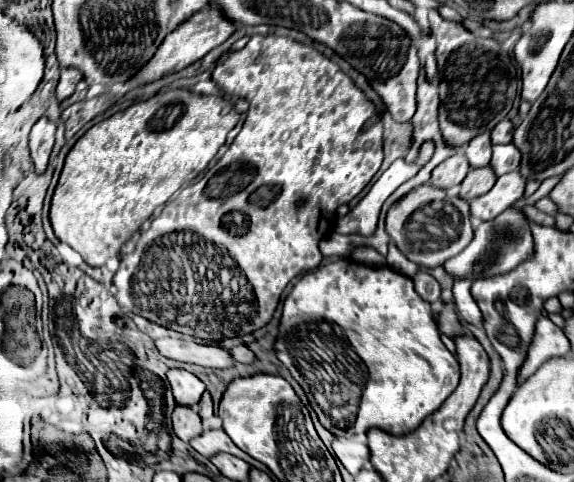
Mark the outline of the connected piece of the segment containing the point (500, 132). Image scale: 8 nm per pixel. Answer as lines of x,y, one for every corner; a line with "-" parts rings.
509,119
499,121
499,125
495,125
495,129
491,131
493,143
509,143
511,137
513,137
513,123

